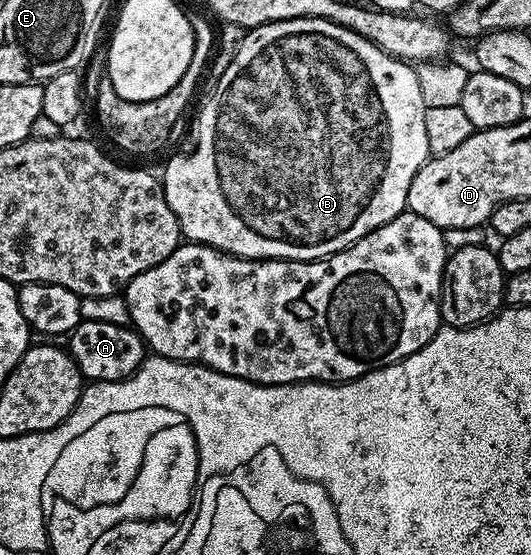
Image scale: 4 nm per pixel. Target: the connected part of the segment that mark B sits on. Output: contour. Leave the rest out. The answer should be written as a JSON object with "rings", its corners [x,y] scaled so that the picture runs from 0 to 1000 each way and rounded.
{"rings":[[[567,32],[565,36],[531,36],[512,43],[493,43],[482,50],[456,59],[458,74],[450,79],[450,88],[443,94],[443,103],[427,115],[427,124],[412,137],[412,146],[405,151],[405,160],[397,166],[397,175],[382,187],[382,196],[375,202],[375,254],[367,259],[367,268],[354,281],[330,281],[315,295],[315,305],[303,310],[303,330],[307,348],[326,378],[326,386],[337,402],[339,420],[362,440],[390,440],[397,447],[407,447],[411,454],[429,454],[433,461],[458,461],[463,468],[606,468],[612,461],[625,461],[631,454],[640,454],[644,447],[655,447],[659,440],[669,440],[687,422],[695,422],[719,404],[731,404],[742,389],[751,389],[766,375],[766,344],[785,314],[785,306],[804,294],[808,276],[804,270],[804,250],[800,249],[800,205],[802,191],[793,177],[793,155],[785,148],[785,128],[768,110],[750,108],[729,94],[719,94],[702,76],[680,68],[680,61],[665,61],[665,54],[650,54],[650,47],[635,47],[618,36],[591,36],[589,32]]]}

